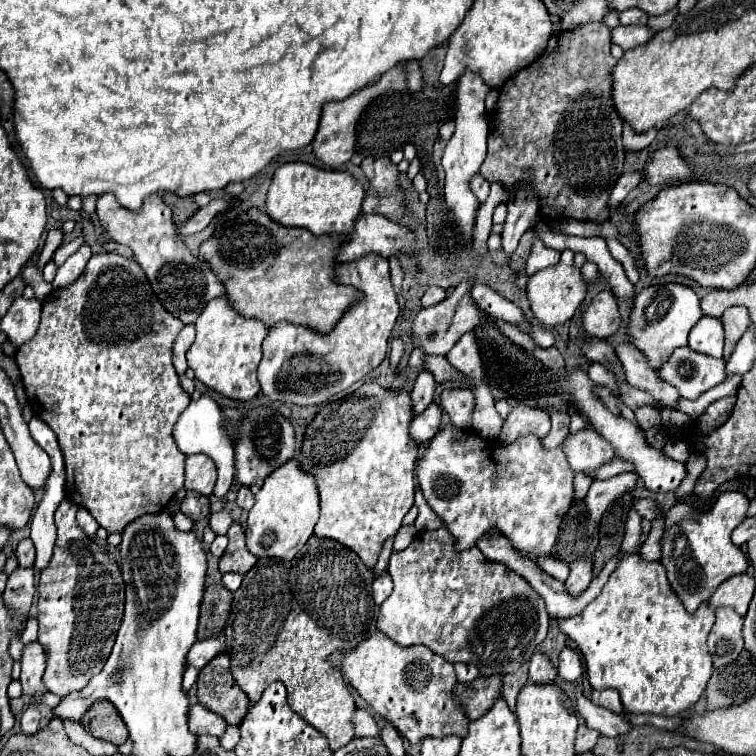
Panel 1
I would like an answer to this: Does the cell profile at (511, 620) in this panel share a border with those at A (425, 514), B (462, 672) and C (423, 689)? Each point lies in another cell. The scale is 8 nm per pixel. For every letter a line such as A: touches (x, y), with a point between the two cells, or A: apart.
A: touches (429, 529)
B: touches (469, 664)
C: touches (413, 645)

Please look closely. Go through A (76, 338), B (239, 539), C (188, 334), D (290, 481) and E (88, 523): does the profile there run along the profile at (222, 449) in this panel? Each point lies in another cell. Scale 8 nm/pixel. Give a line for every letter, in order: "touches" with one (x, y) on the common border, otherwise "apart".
A: touches (173, 427)
B: apart
C: apart
D: apart
E: apart

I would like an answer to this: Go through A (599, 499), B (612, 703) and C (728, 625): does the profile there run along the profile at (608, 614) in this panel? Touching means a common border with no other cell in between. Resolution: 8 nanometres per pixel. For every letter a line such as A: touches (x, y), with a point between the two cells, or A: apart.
A: apart
B: touches (617, 692)
C: touches (707, 639)

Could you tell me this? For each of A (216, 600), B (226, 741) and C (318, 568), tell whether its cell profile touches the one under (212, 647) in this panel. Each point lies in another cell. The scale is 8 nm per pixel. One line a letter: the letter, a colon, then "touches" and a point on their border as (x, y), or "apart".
A: touches (209, 637)
B: apart
C: touches (224, 642)

